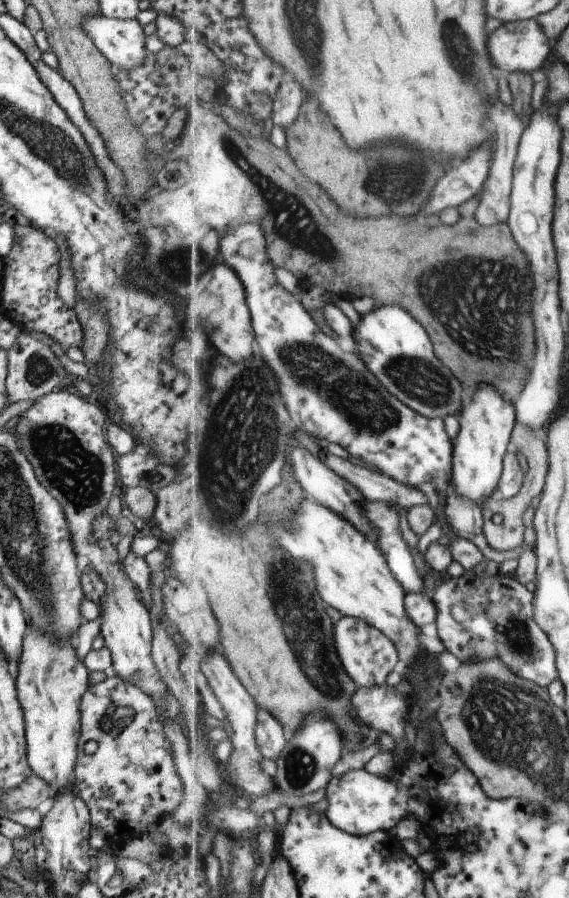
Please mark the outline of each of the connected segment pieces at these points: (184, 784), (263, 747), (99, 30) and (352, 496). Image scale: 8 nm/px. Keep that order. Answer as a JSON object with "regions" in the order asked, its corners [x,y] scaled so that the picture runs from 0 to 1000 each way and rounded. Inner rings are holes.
{"regions":[[[[192,752],[181,759],[155,764],[139,780],[137,791],[141,815],[127,873],[155,902],[160,922],[185,929],[193,944],[211,940],[216,942],[234,933],[260,929],[265,918],[293,908],[322,906],[336,888],[351,888],[332,875],[308,824],[297,822],[297,815],[281,804],[265,777],[241,764]],[[158,824],[170,829],[170,833],[163,840],[149,840],[146,830]]],[[[457,788],[450,824],[466,845],[485,847],[494,842],[494,837],[506,829],[501,813],[494,802],[480,800],[480,795],[469,793],[466,788]]],[[[176,14],[146,20],[146,36],[170,57],[213,78],[241,76],[258,62],[250,31],[237,21],[185,20]]],[[[511,483],[511,492],[515,492],[518,497],[511,499],[515,506],[508,506],[508,508],[511,508],[511,512],[508,513],[515,517],[520,536],[529,539],[529,542],[534,543],[538,549],[550,552],[554,557],[568,561],[568,563],[575,563],[589,568],[594,572],[599,572],[599,575],[606,575],[606,577],[619,584],[624,584],[645,599],[663,605],[663,590],[649,584],[649,579],[645,579],[645,577],[638,575],[638,570],[634,570],[634,559],[643,555],[641,551],[634,550],[634,546],[620,541],[613,535],[606,535],[606,532],[599,532],[599,530],[589,528],[582,521],[576,521],[569,514],[564,514],[561,509],[550,508],[543,501],[529,498],[517,490],[515,483]]]]}

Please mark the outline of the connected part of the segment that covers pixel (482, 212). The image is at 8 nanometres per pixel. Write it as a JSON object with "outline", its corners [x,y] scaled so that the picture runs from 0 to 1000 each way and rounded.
{"outline":[[[873,111],[863,118],[861,136],[866,136],[873,151],[872,163],[868,165],[870,174],[866,174],[859,198],[852,200],[849,212],[845,212],[845,218],[842,218],[845,220],[845,227],[835,234],[835,245],[852,254],[863,254],[879,248],[893,248],[895,241],[898,239],[898,214],[902,213],[903,186],[912,160],[924,143],[923,136],[916,134],[916,129],[898,118],[884,116],[880,111]]]}

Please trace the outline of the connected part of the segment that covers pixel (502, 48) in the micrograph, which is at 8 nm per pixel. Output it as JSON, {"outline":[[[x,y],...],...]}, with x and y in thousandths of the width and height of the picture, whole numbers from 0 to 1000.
{"outline":[[[942,21],[884,26],[859,40],[859,58],[870,73],[898,80],[940,80],[965,67],[972,47],[965,46],[958,31]]]}

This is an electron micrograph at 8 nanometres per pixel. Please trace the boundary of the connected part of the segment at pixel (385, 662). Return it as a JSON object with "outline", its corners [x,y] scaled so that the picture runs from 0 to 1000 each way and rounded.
{"outline":[[[603,687],[589,697],[589,718],[601,742],[629,765],[677,764],[684,753],[705,744],[701,724],[670,702],[631,688]]]}

